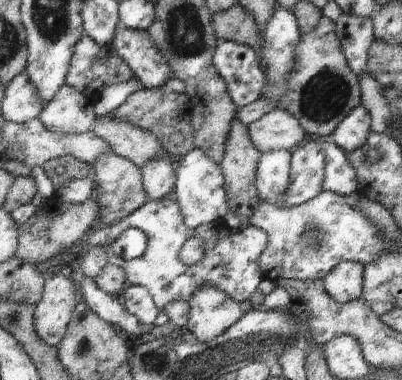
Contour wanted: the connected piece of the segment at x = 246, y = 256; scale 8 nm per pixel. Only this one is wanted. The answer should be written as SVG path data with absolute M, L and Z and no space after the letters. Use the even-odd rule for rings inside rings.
M162 198L158 201L147 201L134 213L127 215L114 225L98 229L89 237L84 236L86 240L84 245L103 247L108 253L109 263L120 266L125 271L126 281L130 285L148 288L159 310L174 300L188 302L189 299L192 299L194 292L207 284L227 293L239 303L249 303L255 299L257 287L263 280L258 258L268 245L268 236L265 231L248 224L245 224L236 234L227 228L224 235L224 229L222 229L224 223L221 224L222 222L216 221L202 224L196 229L190 229L184 223L178 202ZM219 225L221 225L220 234L218 234ZM128 228L138 228L147 235L146 251L131 260L114 255L111 247L116 238L120 237L122 232ZM192 236L202 238L205 241L206 249L203 258L197 264L187 266L180 261L178 254L182 244Z

